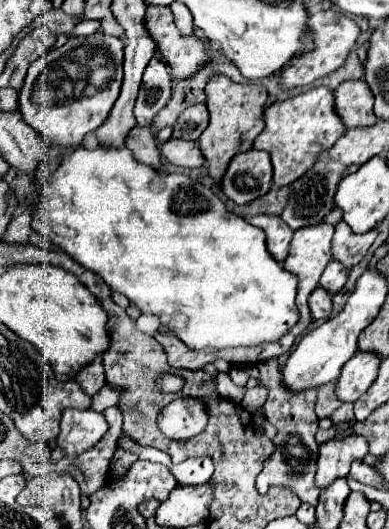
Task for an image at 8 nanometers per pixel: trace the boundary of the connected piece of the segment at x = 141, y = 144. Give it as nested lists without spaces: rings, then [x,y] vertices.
[[[136,126],[126,136],[126,148],[132,150],[134,158],[154,170],[160,170],[160,152],[156,144],[156,136],[148,126]]]

